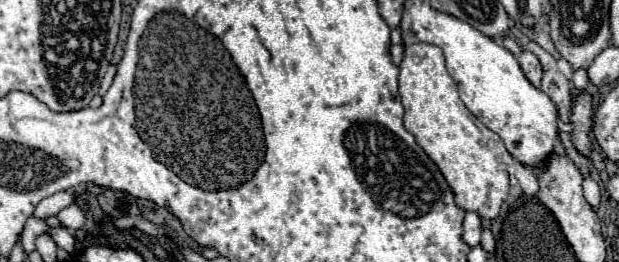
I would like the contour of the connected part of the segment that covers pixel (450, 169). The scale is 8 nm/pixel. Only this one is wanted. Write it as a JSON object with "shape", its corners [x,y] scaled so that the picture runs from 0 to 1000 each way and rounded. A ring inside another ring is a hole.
{"shape":[[[691,164],[659,172],[646,240],[643,332],[653,401],[653,485],[708,630],[733,729],[737,775],[753,805],[769,805],[779,836],[805,828],[808,782],[821,752],[821,630],[827,599],[811,531],[775,477],[740,370],[740,332],[721,271],[711,179]]]}

